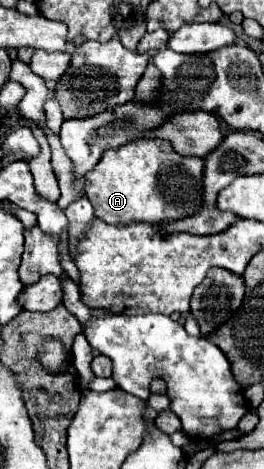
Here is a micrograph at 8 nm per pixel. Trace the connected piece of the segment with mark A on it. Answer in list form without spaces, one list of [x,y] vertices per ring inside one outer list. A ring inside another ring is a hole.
[[[138,138],[138,142],[130,142],[126,146],[120,146],[118,150],[106,150],[100,158],[100,162],[96,164],[96,168],[92,172],[86,174],[86,196],[88,200],[92,202],[94,206],[94,214],[98,218],[102,218],[104,222],[108,224],[128,224],[130,220],[132,222],[150,222],[150,224],[158,224],[158,222],[174,222],[174,220],[182,220],[182,218],[188,218],[188,216],[194,216],[204,204],[202,204],[202,172],[204,172],[204,162],[202,158],[196,158],[196,156],[180,156],[178,152],[174,152],[174,148],[170,146],[170,142],[166,140],[158,140],[158,138]]]

